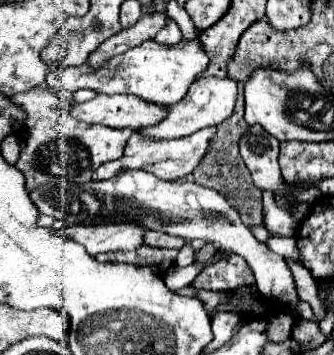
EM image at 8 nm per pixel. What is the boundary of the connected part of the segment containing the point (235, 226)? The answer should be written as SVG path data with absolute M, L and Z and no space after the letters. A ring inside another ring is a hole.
M126 170L108 180L100 180L100 182L92 180L92 182L86 182L84 186L70 186L70 194L68 194L68 184L56 186L54 210L52 210L50 186L36 188L30 196L38 212L54 216L58 220L66 220L68 208L72 208L72 224L134 222L146 230L158 230L170 236L180 236L186 242L202 238L212 242L216 248L240 254L252 268L260 294L290 306L292 312L296 314L298 294L294 288L294 278L284 258L270 252L260 240L256 240L254 234L248 230L248 226L240 220L236 210L232 210L228 200L212 188L198 186L196 182L190 182L190 180L176 180L176 182L160 180L154 174L148 174L144 170ZM68 196L70 196L70 202L68 202Z

